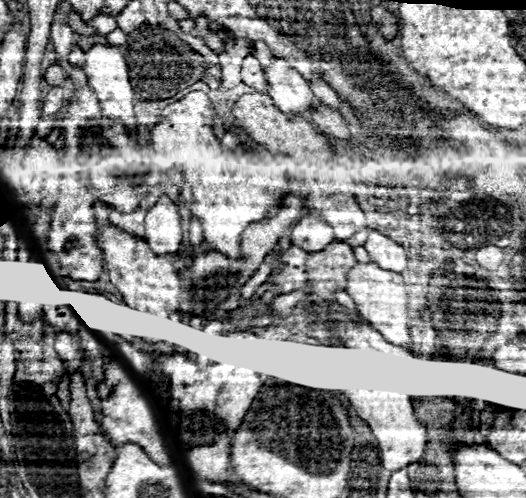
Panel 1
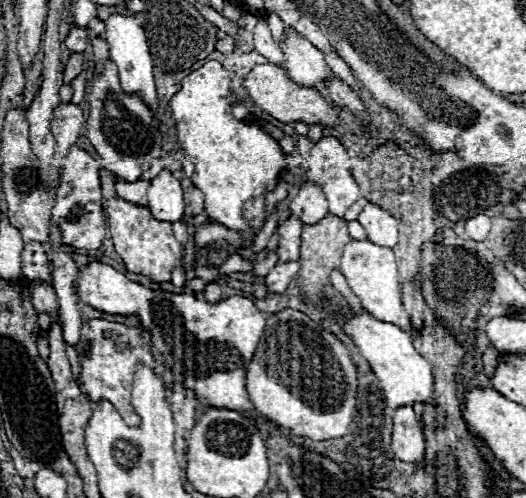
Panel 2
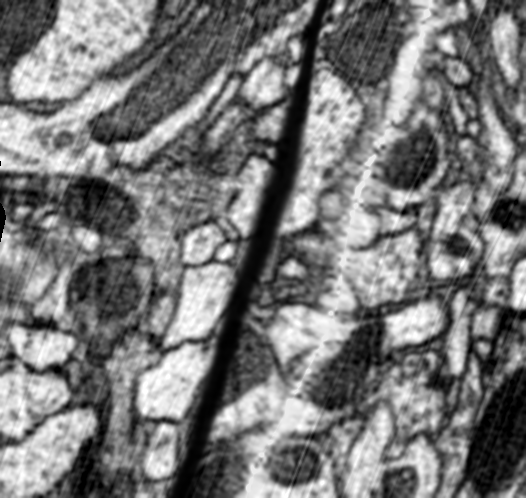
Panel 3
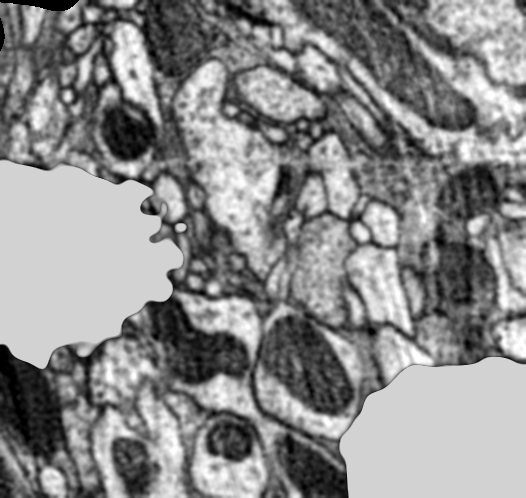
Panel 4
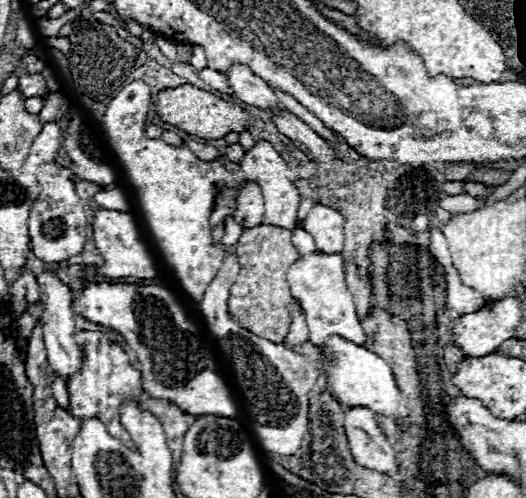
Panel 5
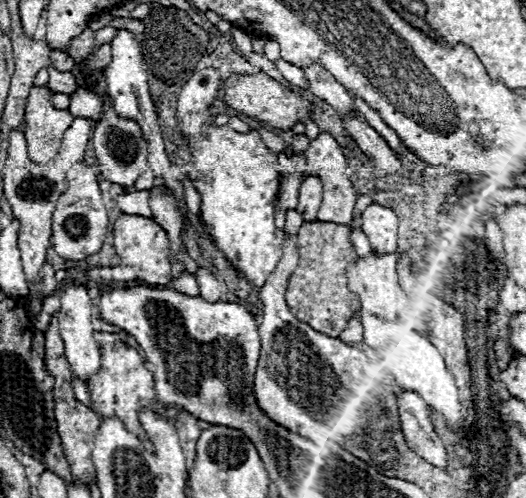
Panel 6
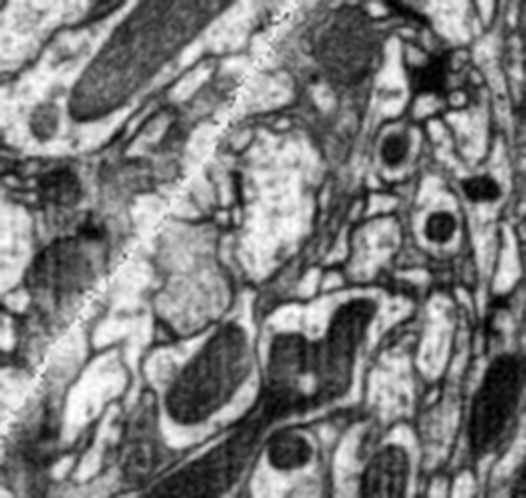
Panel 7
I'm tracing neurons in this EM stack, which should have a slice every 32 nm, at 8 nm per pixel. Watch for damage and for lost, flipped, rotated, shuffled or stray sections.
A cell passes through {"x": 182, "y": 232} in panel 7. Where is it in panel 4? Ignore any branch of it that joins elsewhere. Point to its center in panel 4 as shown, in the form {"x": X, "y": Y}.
{"x": 318, "y": 286}

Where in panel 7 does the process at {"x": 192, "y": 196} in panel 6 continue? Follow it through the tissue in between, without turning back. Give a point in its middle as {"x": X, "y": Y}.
{"x": 326, "y": 192}

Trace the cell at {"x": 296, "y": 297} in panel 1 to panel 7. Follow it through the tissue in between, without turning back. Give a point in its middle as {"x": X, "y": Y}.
{"x": 204, "y": 384}

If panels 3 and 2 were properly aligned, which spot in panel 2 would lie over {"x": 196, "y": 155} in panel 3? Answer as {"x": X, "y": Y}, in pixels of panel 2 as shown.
{"x": 382, "y": 138}

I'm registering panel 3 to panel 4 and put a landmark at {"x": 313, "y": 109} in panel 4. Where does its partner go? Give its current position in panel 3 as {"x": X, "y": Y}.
{"x": 270, "y": 129}

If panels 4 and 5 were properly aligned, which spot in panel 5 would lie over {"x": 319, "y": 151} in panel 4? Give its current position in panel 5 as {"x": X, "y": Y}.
{"x": 253, "y": 163}

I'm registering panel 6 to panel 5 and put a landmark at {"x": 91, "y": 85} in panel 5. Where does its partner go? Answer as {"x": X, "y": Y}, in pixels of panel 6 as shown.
{"x": 163, "y": 68}

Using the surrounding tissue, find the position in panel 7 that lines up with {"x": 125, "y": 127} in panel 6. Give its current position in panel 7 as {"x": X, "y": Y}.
{"x": 392, "y": 126}

